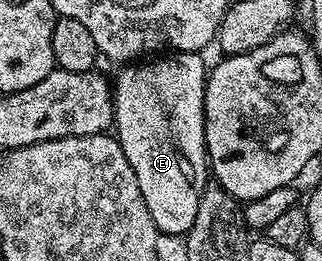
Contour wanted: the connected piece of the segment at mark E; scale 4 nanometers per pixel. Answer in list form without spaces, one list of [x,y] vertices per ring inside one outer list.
[[[170,52],[157,55],[140,63],[129,63],[113,85],[113,129],[117,142],[127,155],[127,163],[139,179],[143,203],[148,220],[158,234],[181,237],[187,234],[198,214],[200,196],[203,195],[211,170],[205,151],[205,82],[207,64],[201,53]]]

